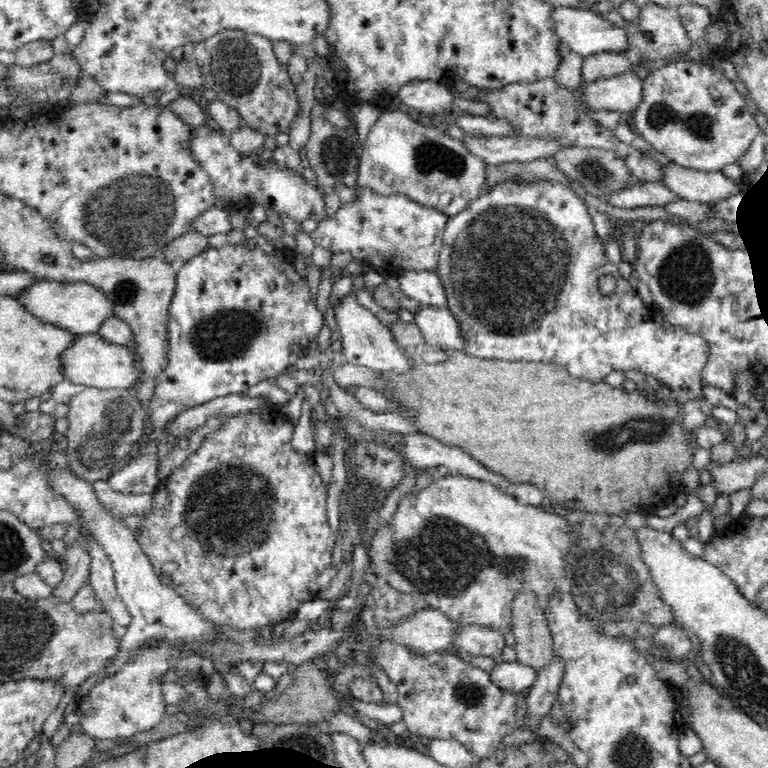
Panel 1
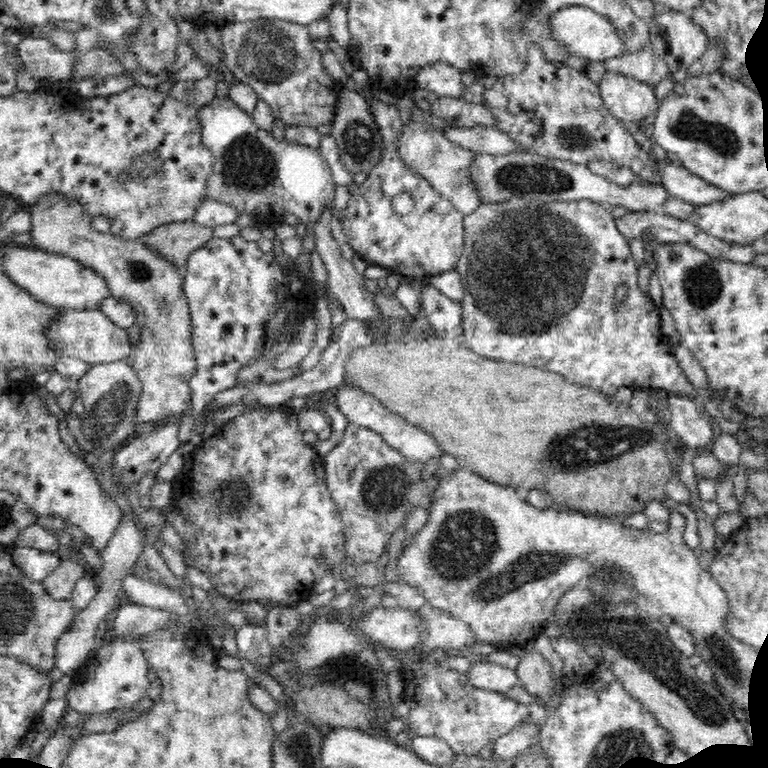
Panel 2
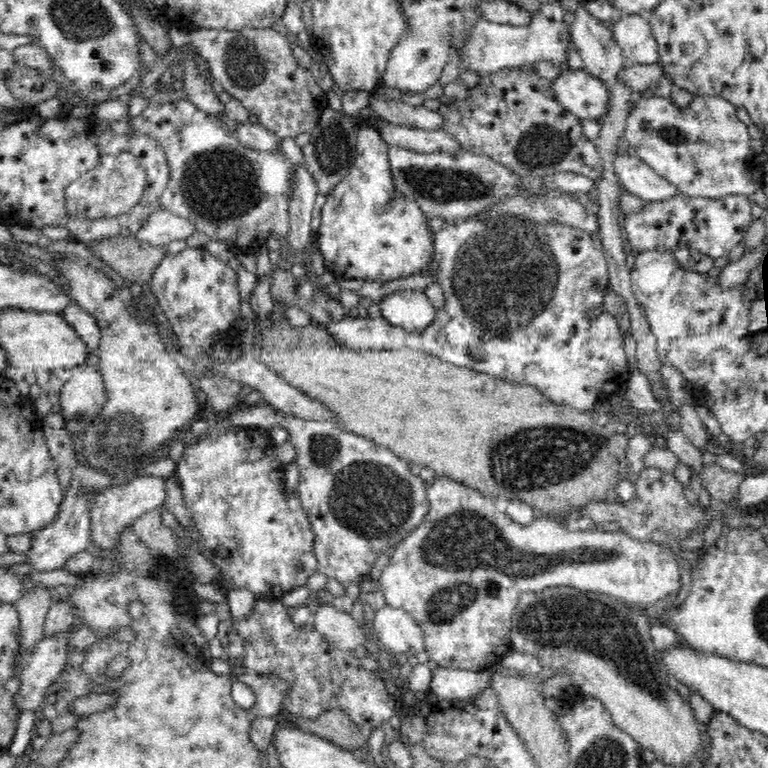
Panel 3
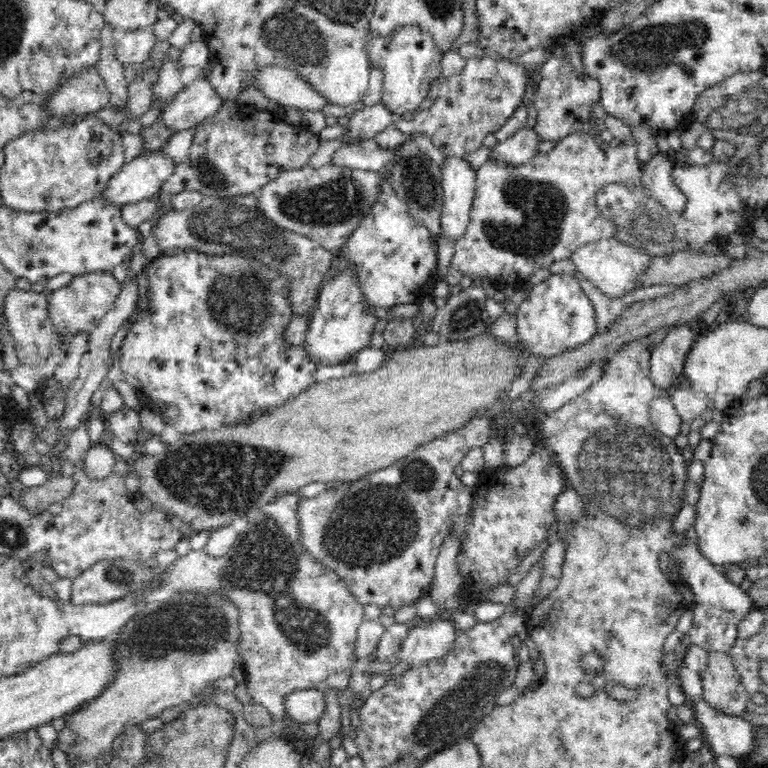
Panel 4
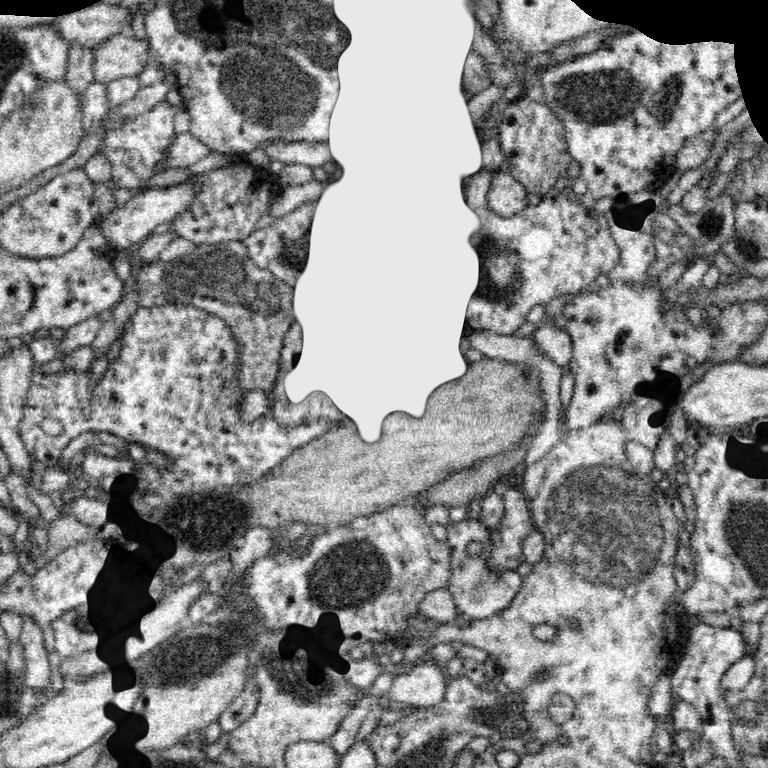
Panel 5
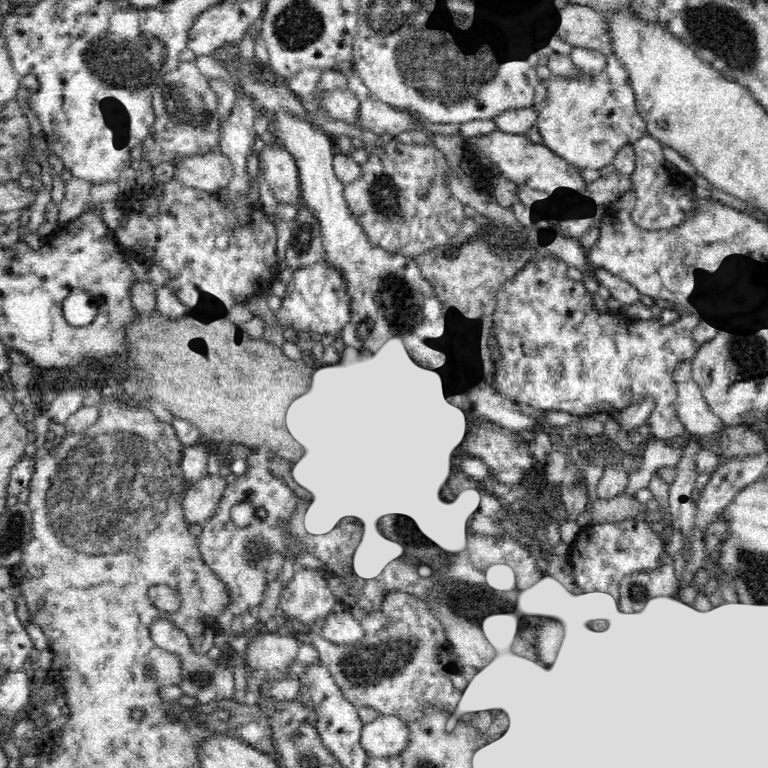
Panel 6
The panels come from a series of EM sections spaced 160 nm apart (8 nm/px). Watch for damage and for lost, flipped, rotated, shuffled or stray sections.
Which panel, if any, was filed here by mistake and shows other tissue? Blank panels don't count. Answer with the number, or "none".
none

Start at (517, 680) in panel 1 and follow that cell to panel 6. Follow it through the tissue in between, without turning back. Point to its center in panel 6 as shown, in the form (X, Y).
(389, 736)

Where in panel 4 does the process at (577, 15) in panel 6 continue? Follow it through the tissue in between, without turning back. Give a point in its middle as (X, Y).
(132, 7)

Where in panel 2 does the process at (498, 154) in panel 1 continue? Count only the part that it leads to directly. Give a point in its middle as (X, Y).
(484, 139)

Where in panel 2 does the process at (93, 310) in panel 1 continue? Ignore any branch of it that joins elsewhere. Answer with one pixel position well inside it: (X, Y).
(57, 281)

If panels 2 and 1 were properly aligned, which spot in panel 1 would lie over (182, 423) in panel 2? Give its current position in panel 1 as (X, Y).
(168, 441)

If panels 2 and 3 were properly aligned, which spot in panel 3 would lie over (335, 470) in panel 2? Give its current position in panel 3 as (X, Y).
(315, 478)

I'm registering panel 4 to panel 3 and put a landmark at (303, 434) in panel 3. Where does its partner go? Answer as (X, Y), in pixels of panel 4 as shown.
(437, 457)

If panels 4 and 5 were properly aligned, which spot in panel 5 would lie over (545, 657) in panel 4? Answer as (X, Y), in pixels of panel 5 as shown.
(522, 702)

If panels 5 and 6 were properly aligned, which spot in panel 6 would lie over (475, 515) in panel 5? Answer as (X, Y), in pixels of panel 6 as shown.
(242, 481)

